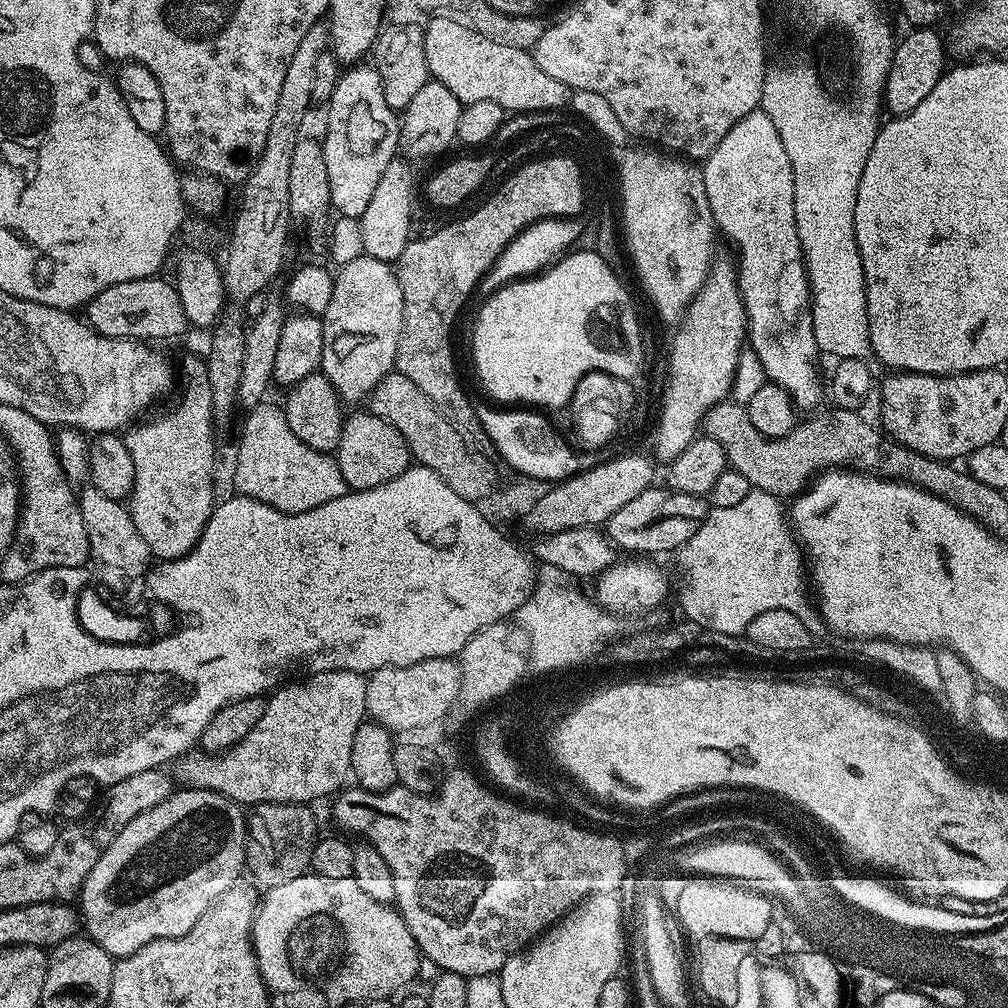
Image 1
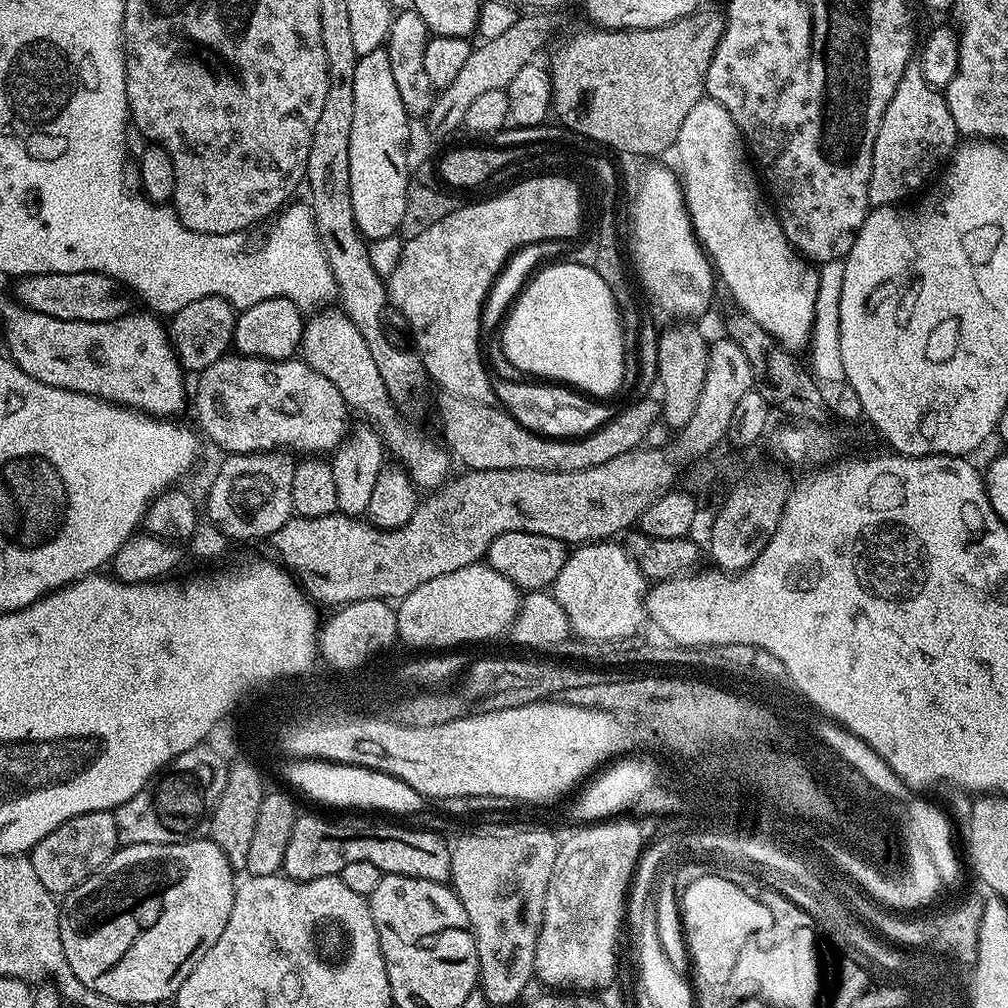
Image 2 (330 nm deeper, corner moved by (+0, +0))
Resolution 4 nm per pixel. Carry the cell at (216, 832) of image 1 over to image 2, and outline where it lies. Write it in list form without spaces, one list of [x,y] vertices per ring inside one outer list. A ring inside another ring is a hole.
[[[189,838],[181,844],[125,844],[118,847],[105,864],[92,876],[86,877],[82,883],[67,892],[60,904],[60,937],[62,950],[66,954],[66,962],[70,962],[70,970],[82,982],[84,988],[102,994],[106,998],[114,998],[114,1002],[130,1002],[134,1006],[140,1004],[160,1004],[163,1000],[171,1001],[176,995],[178,986],[186,982],[190,970],[202,962],[202,954],[218,942],[222,930],[226,930],[226,922],[230,918],[230,910],[234,906],[234,894],[238,883],[238,876],[230,866],[226,854],[211,838]]]

